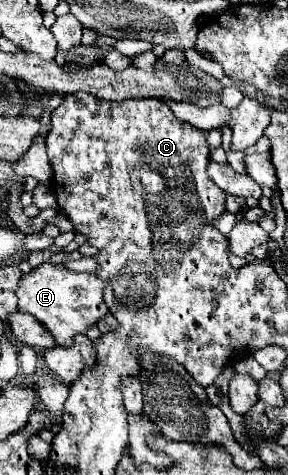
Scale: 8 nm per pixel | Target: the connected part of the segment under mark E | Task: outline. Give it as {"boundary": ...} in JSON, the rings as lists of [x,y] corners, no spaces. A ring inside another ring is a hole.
{"boundary":[[[46,262],[20,278],[16,288],[18,312],[40,318],[40,324],[48,330],[58,346],[70,346],[74,334],[86,334],[90,326],[106,316],[108,308],[104,304],[102,290],[102,280],[98,280],[94,274],[74,272]]]}

